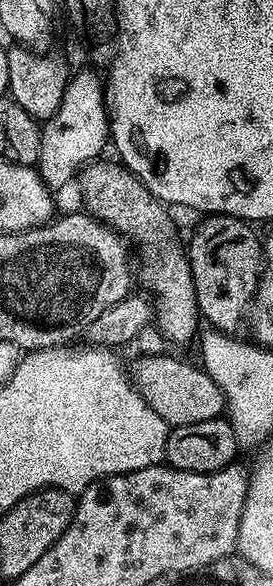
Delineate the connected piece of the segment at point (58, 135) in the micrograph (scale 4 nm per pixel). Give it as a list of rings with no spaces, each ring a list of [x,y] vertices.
[[[78,71],[69,76],[60,109],[41,124],[40,157],[36,170],[51,189],[62,187],[73,180],[87,163],[97,160],[108,147],[110,139],[110,116],[106,114],[106,92],[99,72]]]

